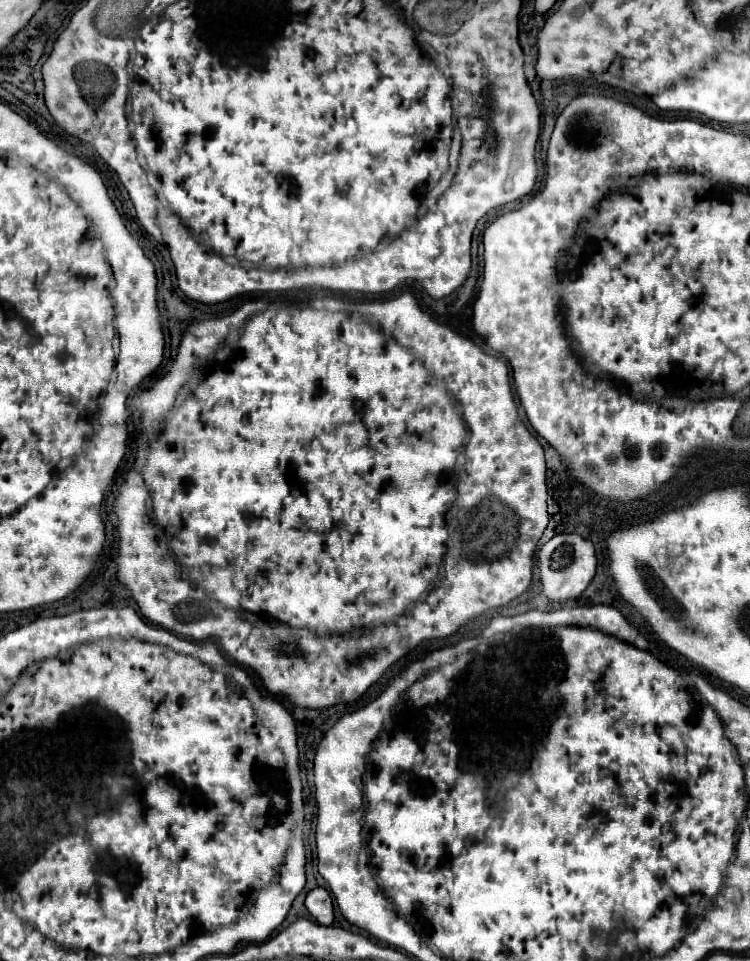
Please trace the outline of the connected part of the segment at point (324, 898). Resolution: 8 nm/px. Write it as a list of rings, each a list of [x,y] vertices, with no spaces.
[[[314,888],[308,892],[306,896],[306,908],[308,912],[324,926],[330,926],[332,920],[334,920],[334,906],[332,906],[332,898],[330,898],[330,892],[324,890],[324,888]]]

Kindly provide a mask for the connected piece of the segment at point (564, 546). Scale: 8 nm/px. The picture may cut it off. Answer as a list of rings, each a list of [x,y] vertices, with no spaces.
[[[558,534],[552,540],[548,540],[538,552],[538,562],[540,562],[538,570],[542,580],[542,592],[552,602],[576,600],[594,578],[598,564],[594,544],[590,540],[580,538],[578,534]]]

